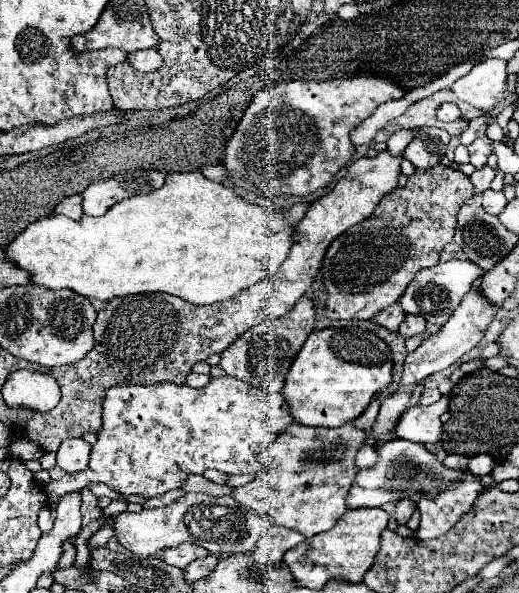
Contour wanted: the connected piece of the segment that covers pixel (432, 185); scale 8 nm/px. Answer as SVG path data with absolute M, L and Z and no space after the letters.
M441 164L429 170L415 170L415 174L407 178L405 186L397 186L397 190L385 194L369 218L337 236L327 248L321 266L321 274L325 276L323 286L327 292L325 316L331 320L371 320L383 308L395 304L421 268L433 268L439 264L439 252L453 240L459 208L473 194L469 176L457 168Z

